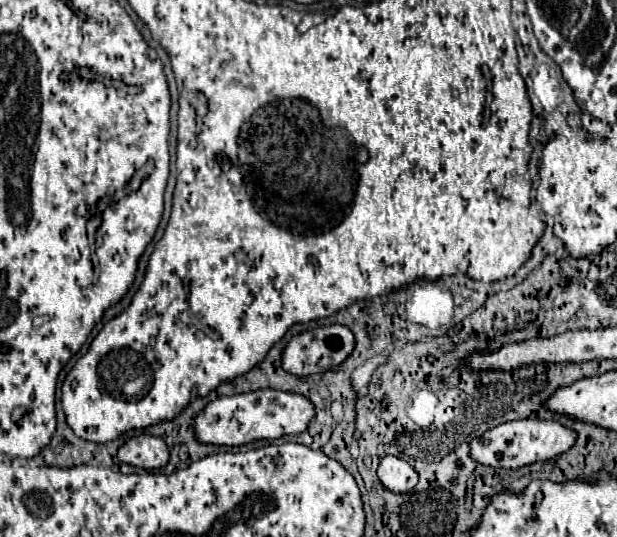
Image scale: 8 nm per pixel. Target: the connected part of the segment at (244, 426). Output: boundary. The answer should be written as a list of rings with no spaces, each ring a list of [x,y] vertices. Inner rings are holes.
[[[259,389],[211,401],[195,419],[195,435],[201,443],[239,447],[261,439],[279,439],[283,435],[299,435],[315,419],[313,403],[299,393]]]

